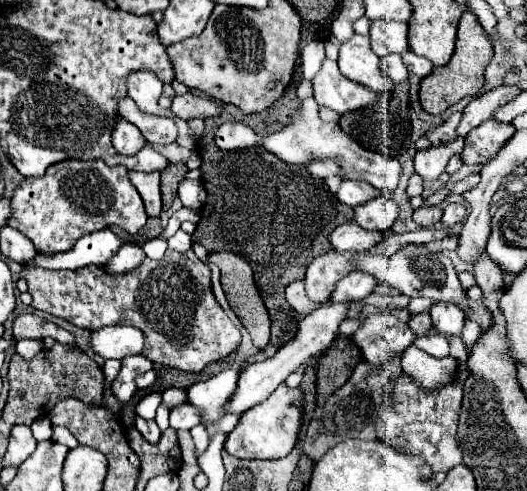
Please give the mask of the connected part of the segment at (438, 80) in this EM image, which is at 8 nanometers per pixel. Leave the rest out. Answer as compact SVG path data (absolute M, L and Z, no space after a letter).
M465 11L461 21L459 21L459 31L457 31L457 45L455 45L455 53L451 57L451 61L443 67L435 67L419 85L419 101L421 107L429 113L429 115L441 115L447 107L451 107L453 103L457 103L459 99L471 95L479 95L483 93L485 87L485 67L489 65L493 57L493 43L487 37L487 33L483 31L483 27L479 25L477 17L471 11Z

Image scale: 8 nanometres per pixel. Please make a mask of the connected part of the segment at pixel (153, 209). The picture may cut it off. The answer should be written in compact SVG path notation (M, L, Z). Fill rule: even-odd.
M129 171L131 183L137 187L143 203L145 213L149 217L157 217L161 213L161 193L159 193L159 173L141 173Z

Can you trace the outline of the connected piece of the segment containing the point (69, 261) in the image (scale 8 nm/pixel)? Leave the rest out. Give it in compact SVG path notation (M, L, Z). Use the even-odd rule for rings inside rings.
M103 229L83 235L67 253L37 255L31 265L43 269L79 269L87 265L103 267L123 245L125 241L121 237L117 237L111 229Z

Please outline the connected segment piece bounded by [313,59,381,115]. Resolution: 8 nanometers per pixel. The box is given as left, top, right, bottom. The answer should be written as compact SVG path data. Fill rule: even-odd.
M331 59L323 61L321 71L313 79L313 97L317 105L329 107L339 115L381 101L381 95L375 91L343 77L337 63Z

